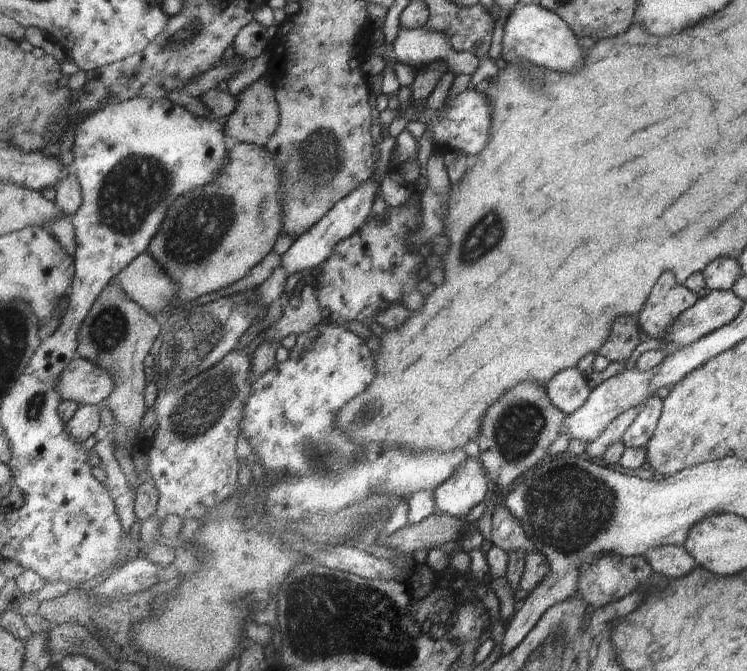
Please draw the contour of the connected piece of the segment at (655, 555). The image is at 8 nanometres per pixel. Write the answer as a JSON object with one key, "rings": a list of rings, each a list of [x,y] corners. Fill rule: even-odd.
{"rings":[[[664,546],[649,549],[643,555],[653,567],[654,572],[667,578],[679,578],[693,570],[695,559],[681,546]]]}

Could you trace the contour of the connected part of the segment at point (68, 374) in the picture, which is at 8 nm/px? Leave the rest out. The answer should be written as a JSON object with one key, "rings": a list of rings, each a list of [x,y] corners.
{"rings":[[[78,352],[73,362],[64,370],[61,375],[58,391],[63,400],[74,400],[80,405],[99,406],[107,402],[108,398],[115,390],[115,381],[113,377],[98,364],[83,358]]]}

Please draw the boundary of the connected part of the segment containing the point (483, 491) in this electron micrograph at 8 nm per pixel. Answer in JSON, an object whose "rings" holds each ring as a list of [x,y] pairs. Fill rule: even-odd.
{"rings":[[[469,457],[449,480],[446,480],[432,493],[437,514],[442,518],[455,517],[462,521],[464,516],[478,502],[487,496],[487,486],[491,480],[484,465]]]}

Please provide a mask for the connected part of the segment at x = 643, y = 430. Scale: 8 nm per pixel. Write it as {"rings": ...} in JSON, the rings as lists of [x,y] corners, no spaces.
{"rings":[[[653,394],[647,400],[644,409],[623,435],[622,441],[626,450],[647,448],[649,441],[656,434],[663,408],[664,400],[661,400],[657,394]]]}

